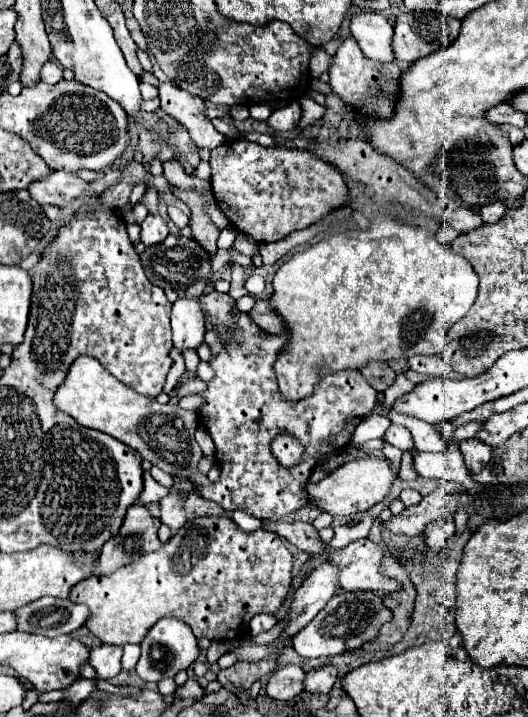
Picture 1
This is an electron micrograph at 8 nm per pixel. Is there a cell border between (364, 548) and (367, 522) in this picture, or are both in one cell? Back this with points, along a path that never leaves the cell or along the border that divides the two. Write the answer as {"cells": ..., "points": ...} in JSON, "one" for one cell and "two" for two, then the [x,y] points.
{"cells":"two","points":[[330,551],[344,549],[349,543],[353,543],[357,539],[363,539],[363,537],[368,537]]}

